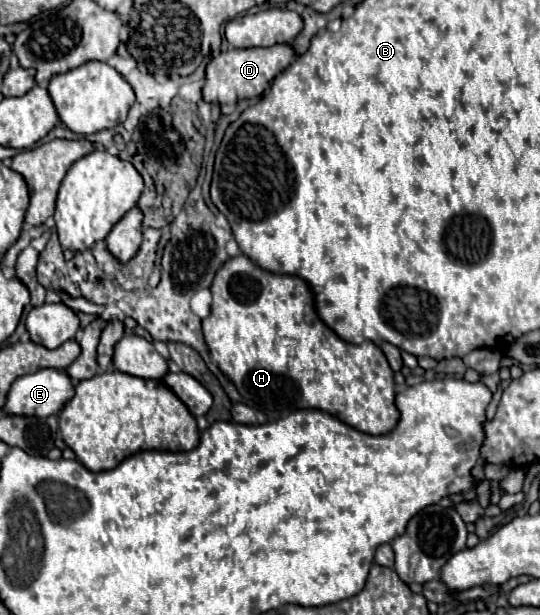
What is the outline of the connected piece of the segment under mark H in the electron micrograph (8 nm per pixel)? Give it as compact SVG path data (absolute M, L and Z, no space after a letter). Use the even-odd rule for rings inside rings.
M238 255L222 265L210 291L212 311L202 321L206 345L220 371L232 379L250 405L274 419L286 417L298 409L320 409L368 435L384 435L396 427L400 411L394 403L394 372L382 349L372 341L360 345L346 343L328 329L314 311L314 297L304 279L264 271L246 255Z

